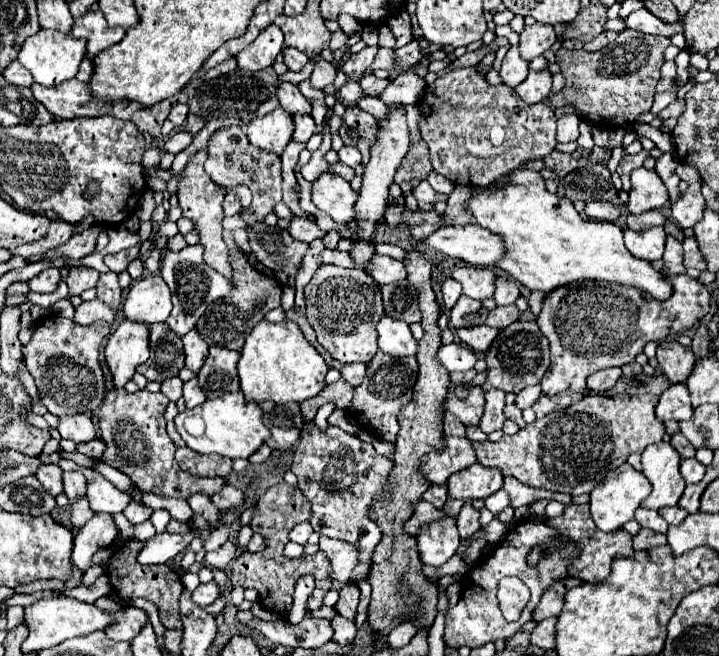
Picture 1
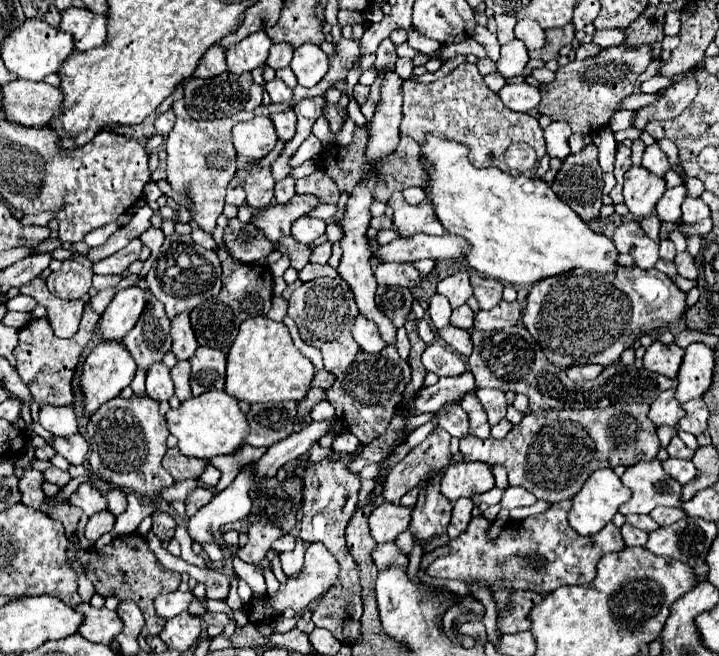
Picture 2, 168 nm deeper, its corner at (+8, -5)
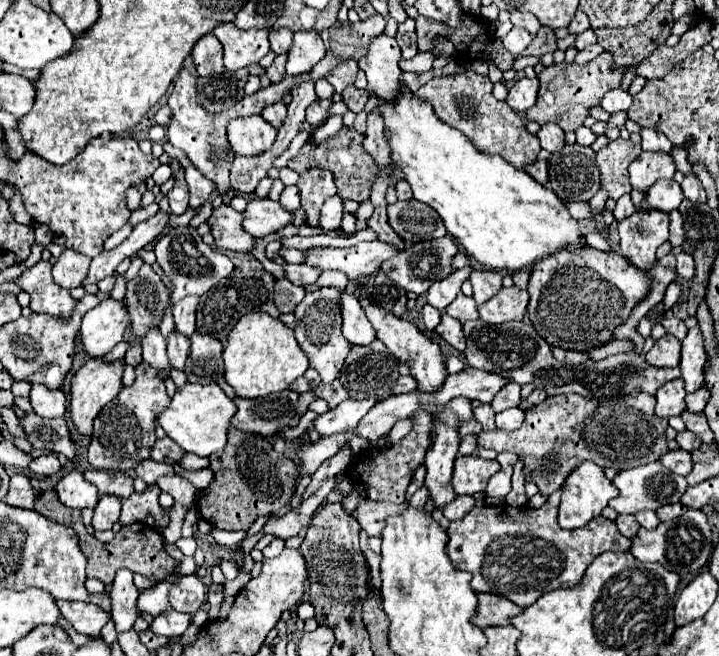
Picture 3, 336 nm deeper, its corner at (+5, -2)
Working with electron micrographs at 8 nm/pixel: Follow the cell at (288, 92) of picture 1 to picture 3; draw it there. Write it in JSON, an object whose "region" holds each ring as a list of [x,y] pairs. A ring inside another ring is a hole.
{"region":[[[277,55],[273,59],[273,63],[265,69],[265,73],[269,75],[271,83],[279,83],[283,79],[283,73],[285,73],[285,63],[287,63],[287,55]]]}

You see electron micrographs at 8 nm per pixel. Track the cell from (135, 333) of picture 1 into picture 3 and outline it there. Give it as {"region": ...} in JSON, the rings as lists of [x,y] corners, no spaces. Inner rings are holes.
{"region":[[[87,359],[85,365],[75,373],[75,377],[71,379],[71,405],[69,405],[69,413],[71,413],[71,421],[77,429],[79,435],[89,437],[93,433],[93,421],[99,415],[99,411],[103,409],[103,405],[107,405],[123,387],[121,385],[121,377],[123,377],[123,361],[117,363],[105,363],[105,361],[91,361]]]}

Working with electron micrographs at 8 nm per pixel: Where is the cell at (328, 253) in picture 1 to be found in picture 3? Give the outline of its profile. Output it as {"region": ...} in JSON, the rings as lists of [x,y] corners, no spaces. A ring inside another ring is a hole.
{"region":[[[289,263],[283,265],[283,271],[291,283],[301,285],[301,287],[313,285],[317,281],[317,277],[321,275],[319,269],[307,269],[307,265],[289,265]]]}

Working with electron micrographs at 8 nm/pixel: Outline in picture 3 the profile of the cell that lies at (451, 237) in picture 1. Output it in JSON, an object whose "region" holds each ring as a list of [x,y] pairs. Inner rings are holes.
{"region":[[[381,241],[359,243],[351,249],[321,249],[313,247],[305,255],[305,263],[321,271],[341,271],[351,283],[359,283],[365,277],[375,275],[381,263],[397,255],[397,247]]]}

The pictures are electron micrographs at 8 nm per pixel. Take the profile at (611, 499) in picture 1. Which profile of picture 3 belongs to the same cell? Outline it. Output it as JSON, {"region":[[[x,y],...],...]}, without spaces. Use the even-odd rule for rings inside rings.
{"region":[[[583,461],[577,465],[565,479],[563,489],[561,489],[561,503],[559,503],[559,525],[563,529],[577,529],[581,525],[587,525],[591,517],[601,515],[601,509],[607,507],[609,499],[617,497],[619,491],[611,485],[611,481],[603,475],[603,469],[591,461]]]}

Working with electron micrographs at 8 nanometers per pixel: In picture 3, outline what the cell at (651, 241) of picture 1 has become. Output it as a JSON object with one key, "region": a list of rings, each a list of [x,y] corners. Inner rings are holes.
{"region":[[[647,209],[647,211],[635,211],[631,217],[619,221],[619,237],[621,237],[621,253],[623,257],[639,267],[639,269],[647,269],[651,265],[655,265],[655,251],[659,245],[663,245],[669,237],[669,215],[665,211],[659,209]]]}

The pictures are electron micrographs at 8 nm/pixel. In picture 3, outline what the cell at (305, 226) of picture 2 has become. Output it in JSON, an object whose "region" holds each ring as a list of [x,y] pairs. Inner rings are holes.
{"region":[[[333,195],[325,201],[321,209],[321,229],[323,231],[339,229],[341,219],[343,219],[343,199],[339,195]]]}

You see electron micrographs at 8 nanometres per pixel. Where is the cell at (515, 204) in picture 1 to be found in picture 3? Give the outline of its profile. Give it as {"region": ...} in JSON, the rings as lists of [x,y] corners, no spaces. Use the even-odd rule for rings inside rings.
{"region":[[[403,85],[395,101],[385,101],[373,91],[369,91],[369,95],[377,99],[377,109],[385,121],[391,161],[403,171],[413,189],[413,197],[433,207],[441,215],[449,235],[453,235],[463,245],[465,253],[479,265],[493,271],[519,271],[535,265],[535,261],[549,257],[549,253],[555,253],[561,247],[583,245],[579,223],[569,215],[563,201],[551,189],[545,189],[531,175],[527,175],[523,169],[515,169],[503,157],[481,153],[465,133],[459,133],[459,129],[443,123],[427,99],[417,97],[407,85]]]}

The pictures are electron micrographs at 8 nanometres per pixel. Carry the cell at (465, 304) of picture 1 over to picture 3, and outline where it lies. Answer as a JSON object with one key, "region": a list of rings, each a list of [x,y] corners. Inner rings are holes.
{"region":[[[463,293],[457,295],[457,299],[445,309],[447,315],[459,319],[461,323],[463,321],[469,321],[469,319],[479,319],[479,313],[477,313],[477,305],[473,301],[473,297],[465,297]]]}

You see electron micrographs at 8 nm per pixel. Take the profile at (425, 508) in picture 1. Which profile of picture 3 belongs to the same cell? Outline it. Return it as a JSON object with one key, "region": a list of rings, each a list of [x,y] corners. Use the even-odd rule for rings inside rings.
{"region":[[[363,501],[351,515],[359,521],[361,529],[367,533],[367,535],[379,535],[383,531],[383,525],[385,525],[385,519],[389,515],[395,515],[399,511],[403,511],[407,507],[407,503],[401,503],[401,505],[395,505],[395,503],[373,503],[373,501]]]}

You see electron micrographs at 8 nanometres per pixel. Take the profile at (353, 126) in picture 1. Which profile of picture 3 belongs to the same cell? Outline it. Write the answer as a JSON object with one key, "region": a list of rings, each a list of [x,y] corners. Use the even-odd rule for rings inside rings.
{"region":[[[317,99],[317,101],[311,103],[311,107],[307,107],[307,117],[305,117],[305,119],[307,119],[311,125],[319,125],[321,119],[327,117],[329,107],[331,107],[331,99]]]}

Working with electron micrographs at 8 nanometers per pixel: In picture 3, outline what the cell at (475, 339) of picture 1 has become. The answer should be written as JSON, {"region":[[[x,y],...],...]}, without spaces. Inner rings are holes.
{"region":[[[447,313],[441,315],[441,323],[435,329],[453,349],[457,349],[459,353],[463,353],[463,329],[461,323],[453,317],[449,317]]]}

